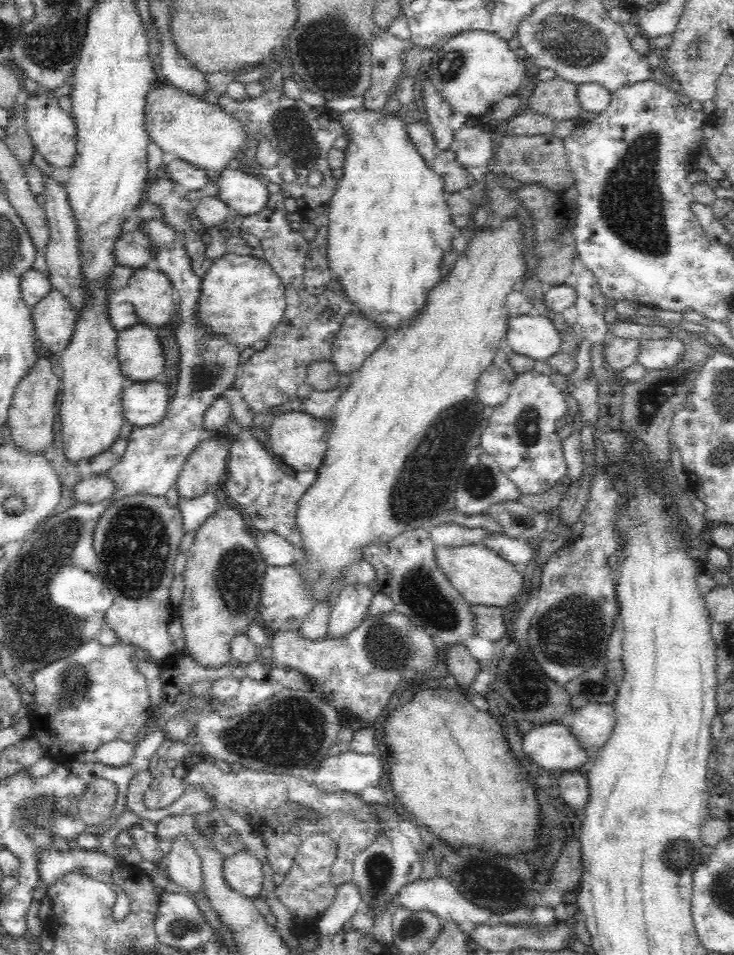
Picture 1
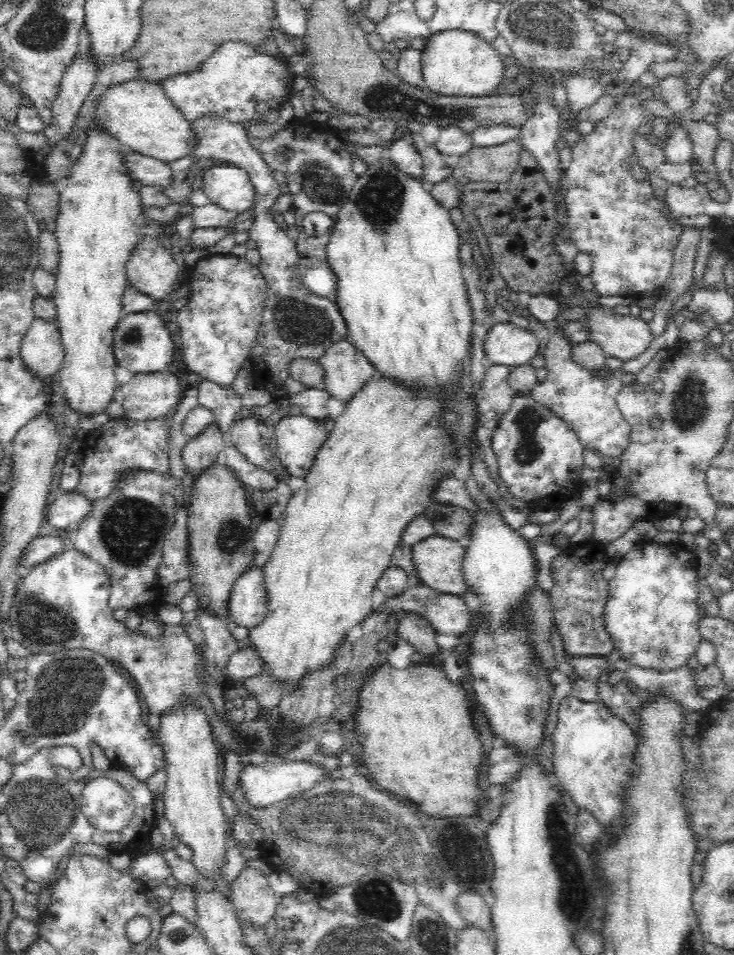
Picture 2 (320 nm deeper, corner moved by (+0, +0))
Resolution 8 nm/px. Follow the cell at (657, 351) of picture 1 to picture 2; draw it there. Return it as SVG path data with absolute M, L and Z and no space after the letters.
M580 302L579 304L582 304L585 312L587 312L586 316L580 318L580 322L583 322L582 325L588 331L588 341L596 342L600 349L604 351L604 355L618 358L618 360L632 360L652 342L653 337L648 324L639 317L629 314L620 316L614 314L610 307L604 307L599 304L589 304L586 302Z

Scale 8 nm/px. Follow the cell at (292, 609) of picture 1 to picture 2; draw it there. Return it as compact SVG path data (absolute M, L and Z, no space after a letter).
M250 567L232 588L227 606L230 620L238 626L254 628L266 616L266 596L263 568Z

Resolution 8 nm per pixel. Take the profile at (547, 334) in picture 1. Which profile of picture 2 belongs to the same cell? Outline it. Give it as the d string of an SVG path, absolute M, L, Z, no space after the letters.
M494 323L483 339L483 351L492 364L513 369L530 364L538 352L538 339L512 323Z

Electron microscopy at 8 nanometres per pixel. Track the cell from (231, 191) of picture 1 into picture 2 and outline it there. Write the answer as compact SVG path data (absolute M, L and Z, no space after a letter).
M223 164L203 170L202 186L208 200L232 212L244 212L255 203L255 188L246 170Z

